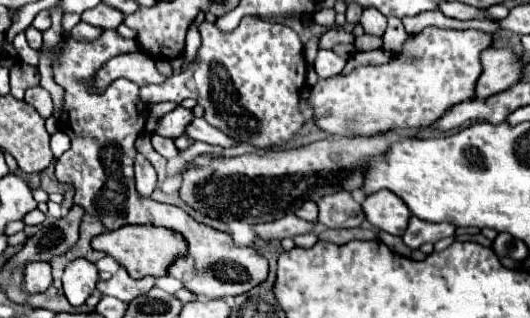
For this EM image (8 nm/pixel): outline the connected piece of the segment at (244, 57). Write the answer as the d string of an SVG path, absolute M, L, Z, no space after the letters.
M248 16L242 18L238 28L232 32L220 32L216 30L214 24L202 22L198 24L202 44L196 52L196 58L192 64L186 66L182 74L174 74L168 78L164 84L148 84L140 88L140 98L146 104L158 104L158 102L182 102L184 98L194 98L198 104L204 106L204 120L210 122L212 126L220 128L228 136L236 138L242 144L252 144L256 148L268 148L268 146L278 146L296 134L302 124L304 116L300 112L300 90L304 88L306 80L302 78L302 64L306 70L306 60L304 60L304 46L294 30L288 26L268 22L264 18Z

